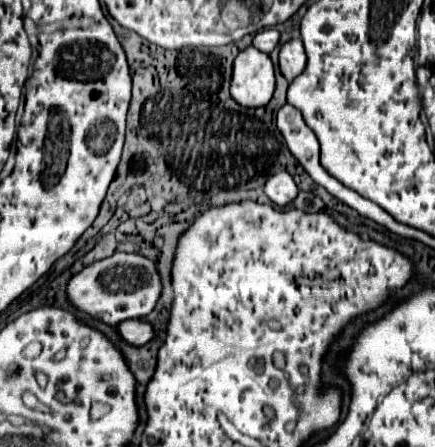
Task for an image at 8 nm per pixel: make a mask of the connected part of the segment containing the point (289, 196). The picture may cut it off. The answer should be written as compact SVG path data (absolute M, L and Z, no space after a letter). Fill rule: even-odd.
M276 172L268 178L268 182L264 184L264 192L266 196L278 204L278 206L286 206L288 202L292 202L298 194L298 186L294 184L292 176L288 172Z

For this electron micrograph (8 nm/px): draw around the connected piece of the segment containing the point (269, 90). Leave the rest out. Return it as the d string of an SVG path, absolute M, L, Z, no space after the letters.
M248 46L234 60L232 98L246 108L266 106L274 94L274 64L268 54Z

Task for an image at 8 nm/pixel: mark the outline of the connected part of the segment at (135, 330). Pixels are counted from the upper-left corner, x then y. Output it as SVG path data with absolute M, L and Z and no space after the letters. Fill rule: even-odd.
M124 320L116 324L116 332L126 344L132 344L132 346L142 346L154 336L152 326L144 320Z

